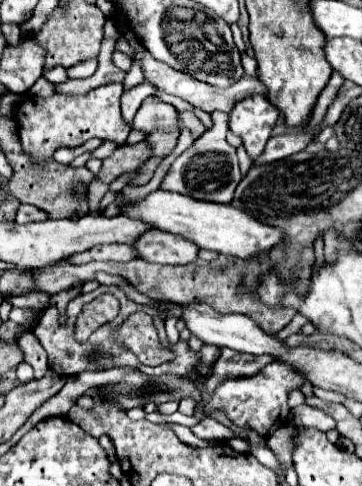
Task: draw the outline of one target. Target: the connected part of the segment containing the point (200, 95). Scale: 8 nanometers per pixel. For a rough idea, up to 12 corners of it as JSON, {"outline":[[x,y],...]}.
{"outline":[[131,32],[125,37],[143,61],[145,79],[193,107],[229,111],[251,93],[267,93],[257,77],[227,89],[211,87],[143,55]]}

